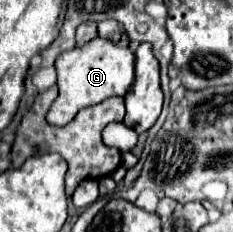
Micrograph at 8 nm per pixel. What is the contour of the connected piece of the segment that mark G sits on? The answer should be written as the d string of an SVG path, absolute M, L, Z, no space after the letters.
M94 38L86 42L82 48L74 48L70 52L62 52L56 58L58 72L58 98L50 106L46 120L54 126L66 126L78 110L98 104L110 96L124 96L134 82L134 52L128 46L114 44L104 38Z

